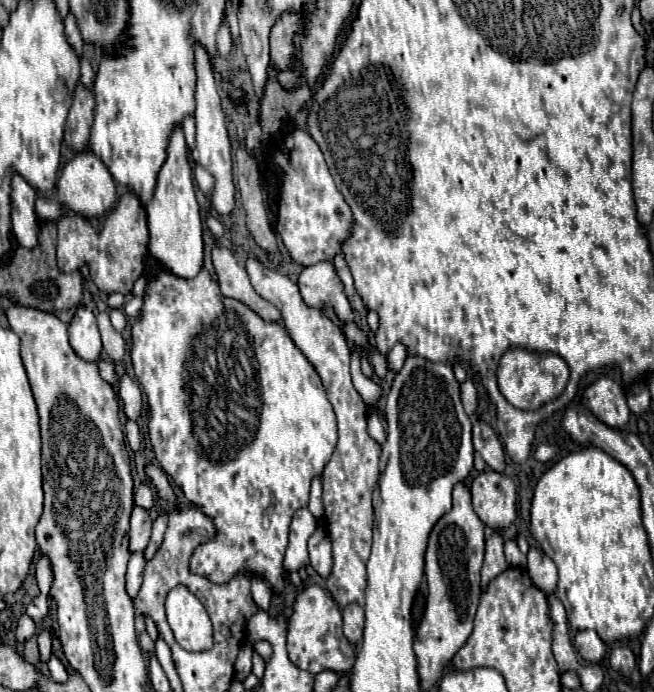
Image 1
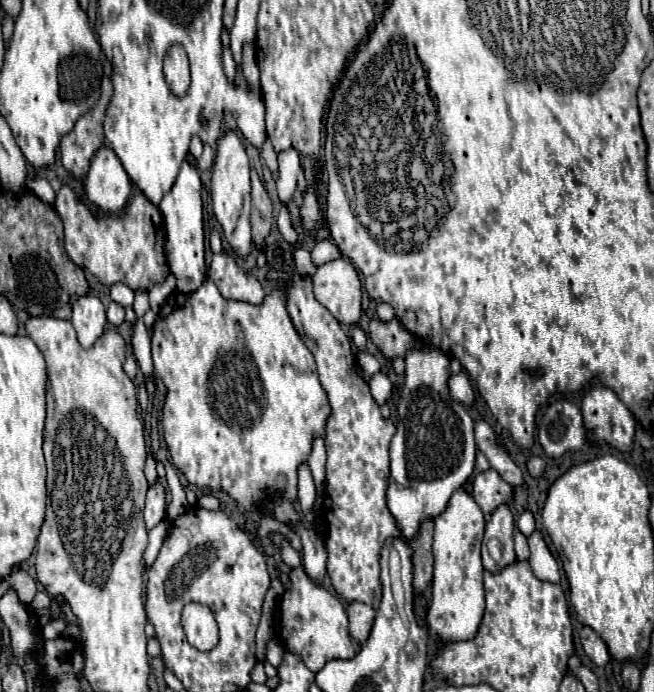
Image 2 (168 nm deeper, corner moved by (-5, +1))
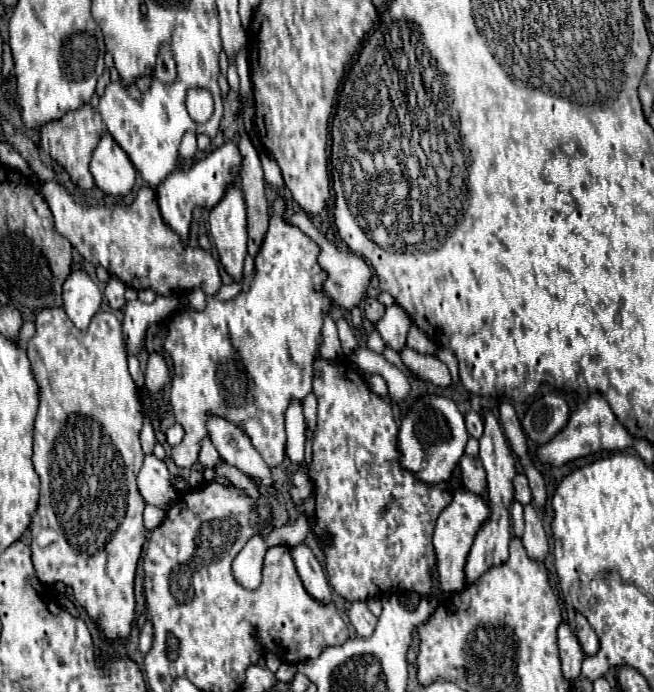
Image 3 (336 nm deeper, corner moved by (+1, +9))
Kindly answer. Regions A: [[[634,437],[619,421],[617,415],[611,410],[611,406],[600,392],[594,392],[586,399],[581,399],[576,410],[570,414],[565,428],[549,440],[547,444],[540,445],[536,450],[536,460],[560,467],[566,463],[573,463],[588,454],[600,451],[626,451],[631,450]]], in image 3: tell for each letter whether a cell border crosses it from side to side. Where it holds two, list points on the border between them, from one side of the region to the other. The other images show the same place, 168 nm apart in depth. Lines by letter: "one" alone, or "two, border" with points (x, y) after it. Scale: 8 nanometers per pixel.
A: one

